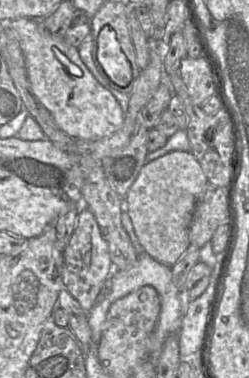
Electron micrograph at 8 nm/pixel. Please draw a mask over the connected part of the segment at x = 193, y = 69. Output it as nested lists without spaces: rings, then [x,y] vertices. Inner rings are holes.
[[[185,57],[179,71],[191,100],[202,107],[214,92],[213,76],[208,63],[200,57]]]

